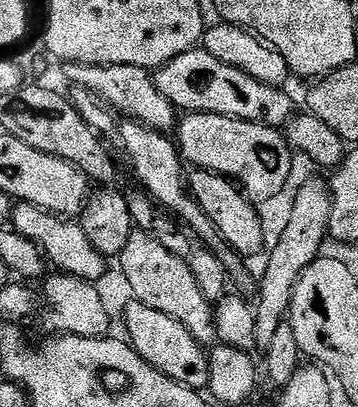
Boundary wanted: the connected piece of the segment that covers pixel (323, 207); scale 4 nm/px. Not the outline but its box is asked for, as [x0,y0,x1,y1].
[255,178,332,352]

